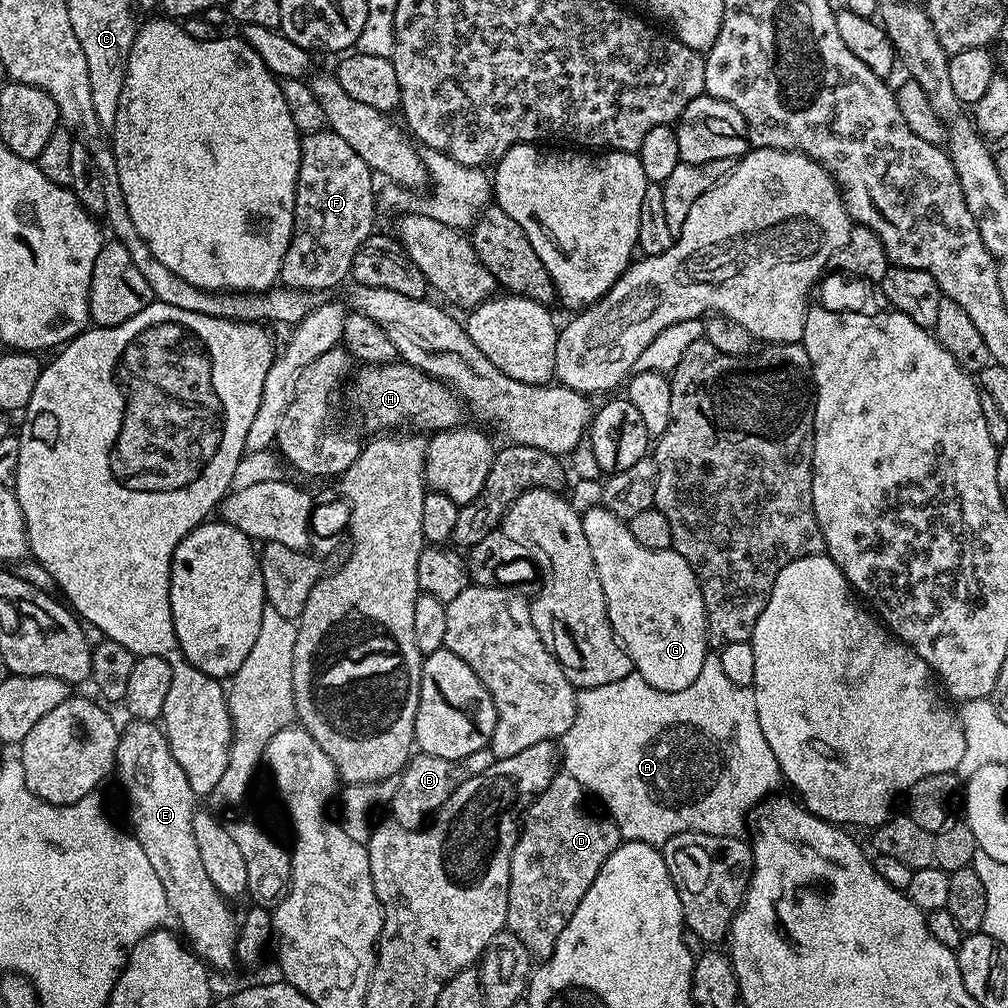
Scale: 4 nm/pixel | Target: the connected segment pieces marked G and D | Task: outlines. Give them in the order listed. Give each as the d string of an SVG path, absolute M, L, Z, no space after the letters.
M609 508L583 509L580 521L590 542L590 554L594 554L598 582L602 582L602 594L606 598L606 610L616 631L616 638L632 660L635 675L642 677L650 686L667 692L686 690L702 674L704 659L710 655L708 643L708 619L704 613L702 590L695 574L690 570L682 554L666 550L646 550L630 534L627 523L619 520Z
M557 771L550 786L536 793L536 798L528 807L528 811L523 813L522 823L518 828L514 854L510 858L510 886L512 887L510 896L513 901L528 901L525 904L509 903L506 928L507 931L513 932L522 942L522 946L526 946L531 956L540 962L550 959L558 934L566 930L566 922L570 922L574 914L576 901L581 900L586 890L590 890L606 858L610 858L610 854L614 854L614 850L622 843L618 826L611 818L605 818L603 815L595 816L588 809L587 799L589 800L586 789L578 782L578 778L574 778L569 772Z

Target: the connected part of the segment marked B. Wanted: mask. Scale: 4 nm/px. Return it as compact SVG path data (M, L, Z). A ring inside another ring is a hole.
M491 747L478 750L474 754L466 754L466 758L461 760L434 758L423 754L413 755L398 777L400 785L390 803L391 819L406 829L419 829L429 817L440 811L440 807L448 801L450 794L454 794L454 790L458 790L462 781L477 776L482 770L488 770L495 760L497 758Z

